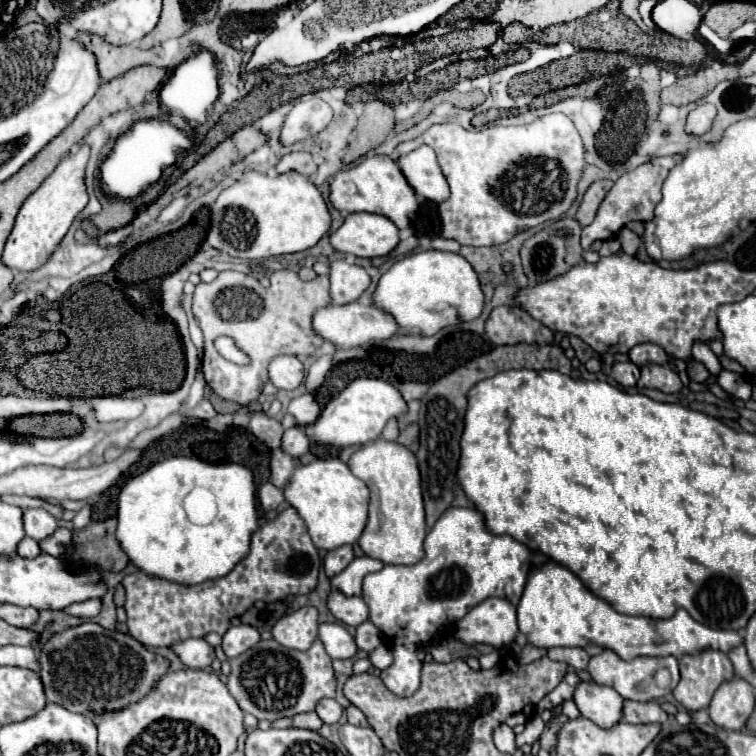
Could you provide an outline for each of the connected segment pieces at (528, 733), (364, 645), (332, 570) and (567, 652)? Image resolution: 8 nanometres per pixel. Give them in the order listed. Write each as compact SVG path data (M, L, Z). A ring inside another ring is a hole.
M534 715L532 721L528 721L528 727L524 729L524 733L516 735L516 745L522 747L524 743L534 743L542 735L542 731L544 731L544 721L538 715Z
M370 621L362 623L362 625L356 629L356 645L358 645L362 651L366 651L366 653L374 651L382 641L384 641L384 633L382 633L374 623L370 623Z
M342 545L338 549L328 551L326 559L324 559L324 569L328 577L338 575L340 571L344 571L350 563L354 561L354 547L352 545Z
M552 647L552 649L548 649L548 657L564 661L570 667L574 667L576 671L584 671L590 661L588 653L582 647Z

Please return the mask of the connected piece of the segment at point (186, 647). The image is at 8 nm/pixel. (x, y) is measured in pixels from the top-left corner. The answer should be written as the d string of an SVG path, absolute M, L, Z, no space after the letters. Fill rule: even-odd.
M188 639L182 641L180 645L174 645L172 649L182 659L182 663L190 669L208 669L216 657L214 647L206 643L206 639Z

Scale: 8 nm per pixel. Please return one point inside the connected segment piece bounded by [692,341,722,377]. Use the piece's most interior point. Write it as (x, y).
(702, 353)

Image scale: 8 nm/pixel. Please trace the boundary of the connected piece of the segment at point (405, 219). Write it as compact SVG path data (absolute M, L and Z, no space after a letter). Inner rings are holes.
M388 155L366 157L356 167L342 169L330 183L330 201L342 215L360 213L360 211L378 213L378 215L384 215L390 221L394 221L398 229L409 228L412 217L420 207L416 191L406 181L398 163Z

